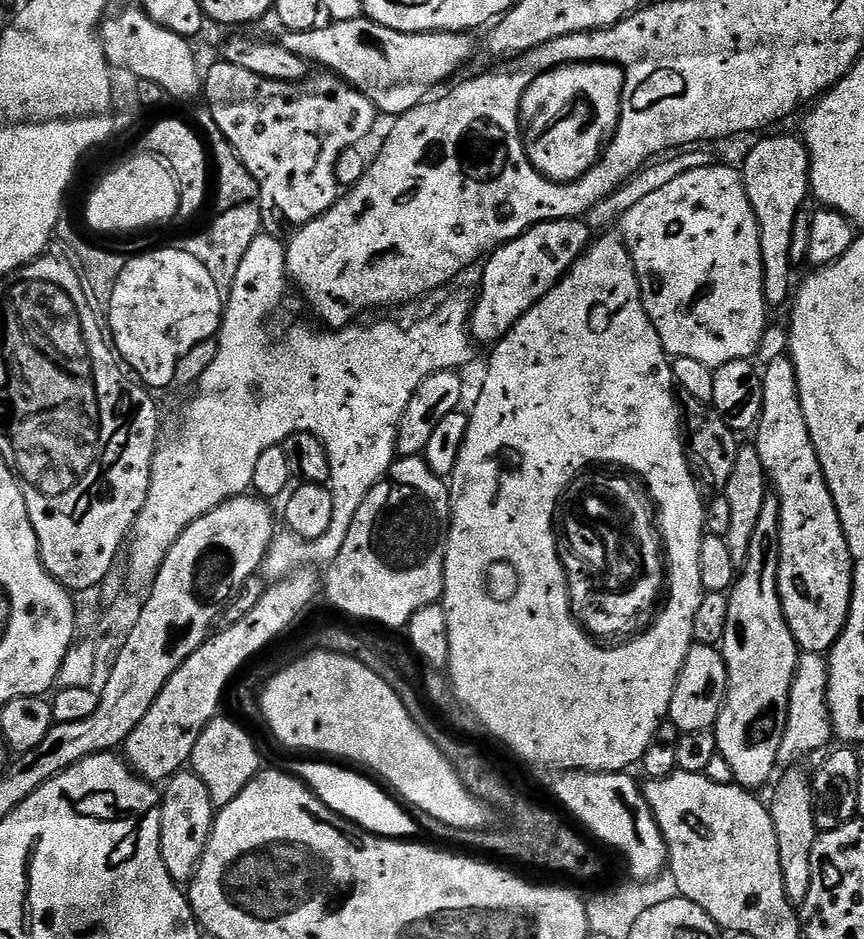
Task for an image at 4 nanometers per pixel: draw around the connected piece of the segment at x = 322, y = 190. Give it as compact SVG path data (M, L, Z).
M217 62L212 69L207 69L206 75L202 80L202 96L208 99L207 115L214 118L214 122L218 126L218 130L222 130L222 134L230 142L230 146L238 154L238 158L246 166L246 170L250 170L250 174L254 174L254 178L260 187L260 195L258 203L260 213L264 219L264 228L268 230L276 230L272 228L280 228L284 224L284 220L291 226L299 226L309 224L314 218L321 216L326 210L330 210L338 199L338 185L336 182L336 163L340 155L348 148L355 148L372 132L372 127L376 124L378 113L375 106L370 102L370 98L366 98L357 88L350 87L340 77L332 75L327 70L317 71L315 74L309 75L307 78L295 83L287 84L281 80L267 80L261 76L250 76L246 72L241 72L238 68L225 66L223 63Z

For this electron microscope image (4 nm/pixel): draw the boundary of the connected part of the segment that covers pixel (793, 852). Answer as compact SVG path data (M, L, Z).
M792 766L780 781L777 779L776 793L770 799L770 811L774 822L774 834L778 834L778 862L782 862L782 882L790 902L797 906L804 903L810 891L810 854L818 835L812 800L812 780L799 766Z

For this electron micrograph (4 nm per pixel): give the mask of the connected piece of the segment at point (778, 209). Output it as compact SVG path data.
M799 135L796 136L768 136L765 140L760 140L748 152L748 157L744 160L744 168L742 167L742 175L744 177L744 189L746 190L746 198L750 198L750 206L754 210L754 218L758 222L758 234L760 235L760 249L762 250L762 266L764 267L764 303L769 306L775 304L789 303L790 297L794 292L794 284L792 288L792 271L794 265L790 258L790 242L794 235L794 222L798 214L805 207L804 199L809 199L810 189L808 186L808 148L805 146L803 139Z

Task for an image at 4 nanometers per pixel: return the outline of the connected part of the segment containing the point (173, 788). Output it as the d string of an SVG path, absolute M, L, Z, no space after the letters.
M191 770L173 772L160 792L160 849L162 862L166 862L166 870L172 880L191 881L206 850L213 819L214 805L210 790L206 790L202 778L198 778Z

